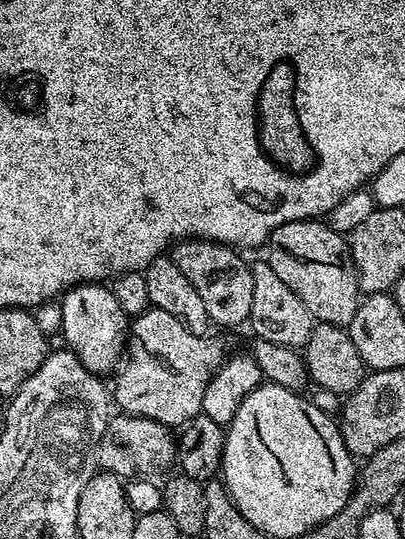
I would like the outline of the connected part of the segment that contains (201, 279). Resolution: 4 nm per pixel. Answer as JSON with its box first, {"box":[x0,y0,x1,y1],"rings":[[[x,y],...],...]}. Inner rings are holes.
{"box":[172,238,254,327],"rings":[[[206,238],[179,241],[172,250],[174,263],[188,276],[192,288],[200,292],[200,300],[204,300],[204,308],[208,308],[208,316],[215,327],[238,326],[250,320],[254,271],[251,263],[246,263],[238,254],[241,253],[235,247],[209,242]]]}

